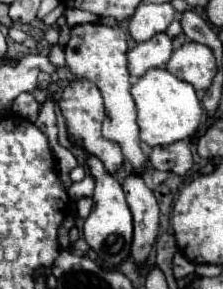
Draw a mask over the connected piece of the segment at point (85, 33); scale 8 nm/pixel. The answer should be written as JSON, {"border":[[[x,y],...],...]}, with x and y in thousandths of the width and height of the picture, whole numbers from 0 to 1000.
{"border":[[[363,83],[318,97],[318,131],[291,159],[291,201],[300,201],[300,228],[309,242],[354,263],[381,270],[399,284],[417,284],[471,353],[471,394],[480,415],[462,422],[462,471],[480,484],[507,484],[543,505],[543,526],[561,540],[561,554],[587,561],[596,595],[641,609],[668,588],[668,561],[659,540],[632,526],[623,512],[623,436],[614,436],[614,388],[605,388],[605,353],[587,339],[587,263],[570,242],[570,125],[543,97],[498,97],[471,83]]]}

